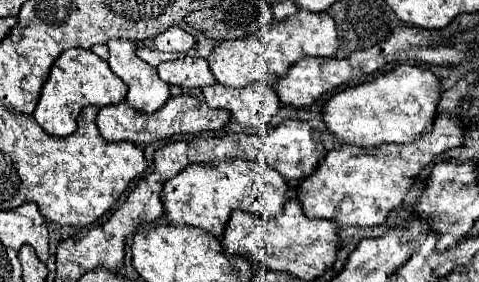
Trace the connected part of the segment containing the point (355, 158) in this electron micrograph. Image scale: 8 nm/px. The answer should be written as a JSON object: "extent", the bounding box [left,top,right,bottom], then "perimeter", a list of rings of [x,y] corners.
{"extent":[297,114,463,228],"perimeter":[[[437,114],[435,122],[433,122],[433,130],[411,144],[381,144],[377,148],[361,148],[355,144],[349,144],[349,146],[335,148],[335,150],[327,152],[327,156],[319,164],[319,168],[299,184],[297,200],[301,202],[303,212],[309,218],[327,218],[327,220],[333,220],[339,228],[383,224],[387,220],[389,212],[395,210],[403,202],[407,192],[413,188],[415,174],[419,174],[425,166],[429,166],[437,154],[441,154],[453,146],[459,146],[459,144],[463,144],[463,132],[461,132],[455,116]]]}

